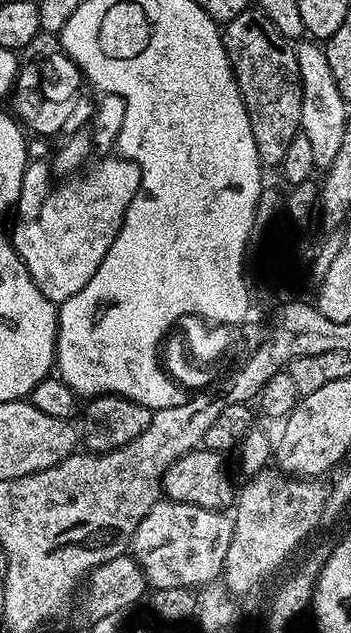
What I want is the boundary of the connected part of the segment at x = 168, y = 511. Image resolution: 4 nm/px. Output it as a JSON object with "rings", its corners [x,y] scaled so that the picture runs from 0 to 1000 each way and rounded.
{"rings":[[[470,788],[439,798],[427,812],[405,818],[393,837],[376,845],[370,872],[399,891],[402,900],[419,910],[419,921],[436,930],[447,929],[541,929],[567,930],[593,924],[630,908],[638,899],[644,869],[655,869],[664,823],[638,817],[635,807],[601,809],[595,803],[550,796],[504,796],[499,790]]]}

